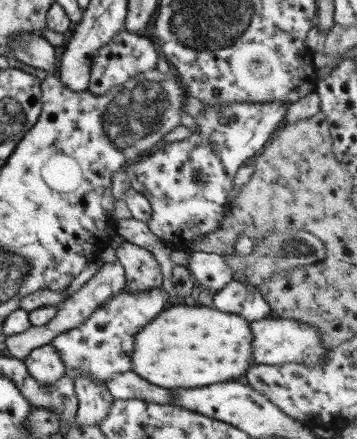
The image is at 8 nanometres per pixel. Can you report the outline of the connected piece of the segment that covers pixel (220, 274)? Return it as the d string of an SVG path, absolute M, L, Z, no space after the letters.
M187 251L187 269L195 285L205 285L218 291L233 279L231 269L220 254Z

